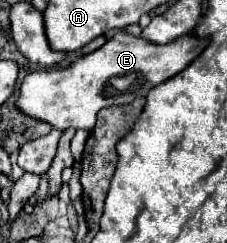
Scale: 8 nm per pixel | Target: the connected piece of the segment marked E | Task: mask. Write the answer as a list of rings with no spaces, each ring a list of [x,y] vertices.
[[[120,31],[98,51],[76,59],[66,69],[40,69],[30,73],[20,85],[16,107],[34,119],[58,127],[60,131],[68,127],[92,131],[100,109],[128,105],[136,97],[146,97],[152,87],[188,67],[206,49],[206,45],[208,39],[200,39],[194,33],[186,33],[170,43],[158,45]]]

